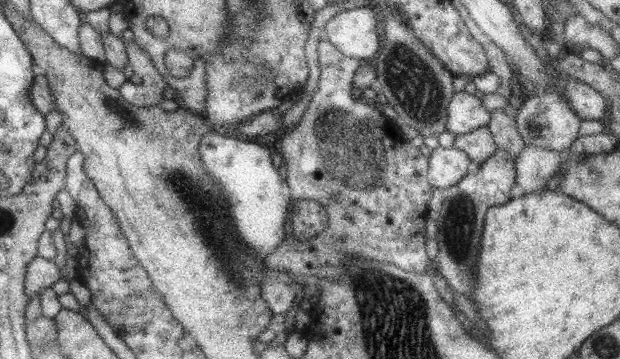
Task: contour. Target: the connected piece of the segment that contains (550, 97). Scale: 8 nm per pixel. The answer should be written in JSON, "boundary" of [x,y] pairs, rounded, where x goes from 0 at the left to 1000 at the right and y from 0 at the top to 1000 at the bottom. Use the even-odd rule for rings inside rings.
{"boundary":[[[889,248],[871,256],[863,276],[844,279],[829,334],[832,362],[847,404],[892,418],[910,432],[918,407],[932,384],[932,354],[937,340],[908,267]]]}

